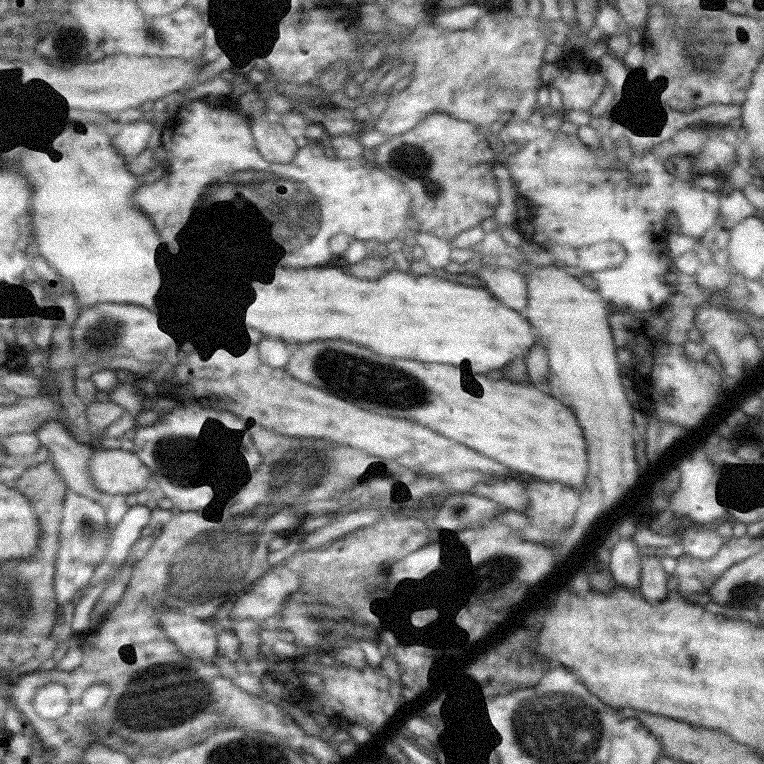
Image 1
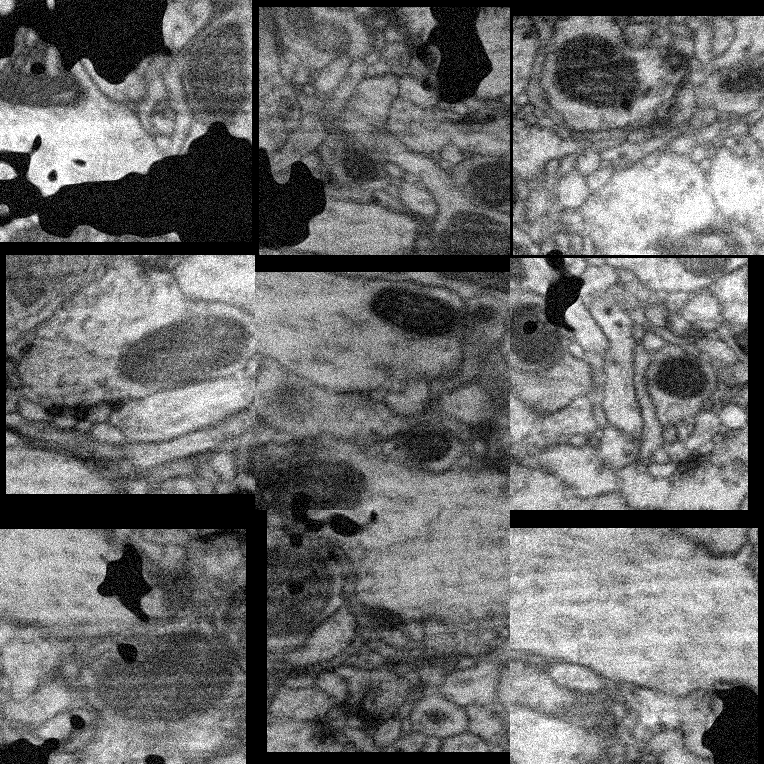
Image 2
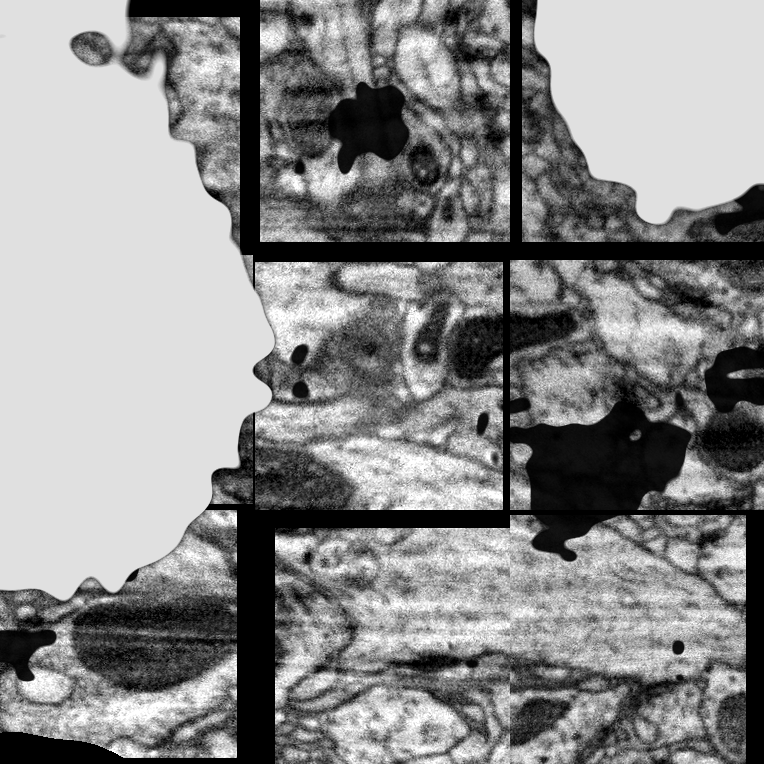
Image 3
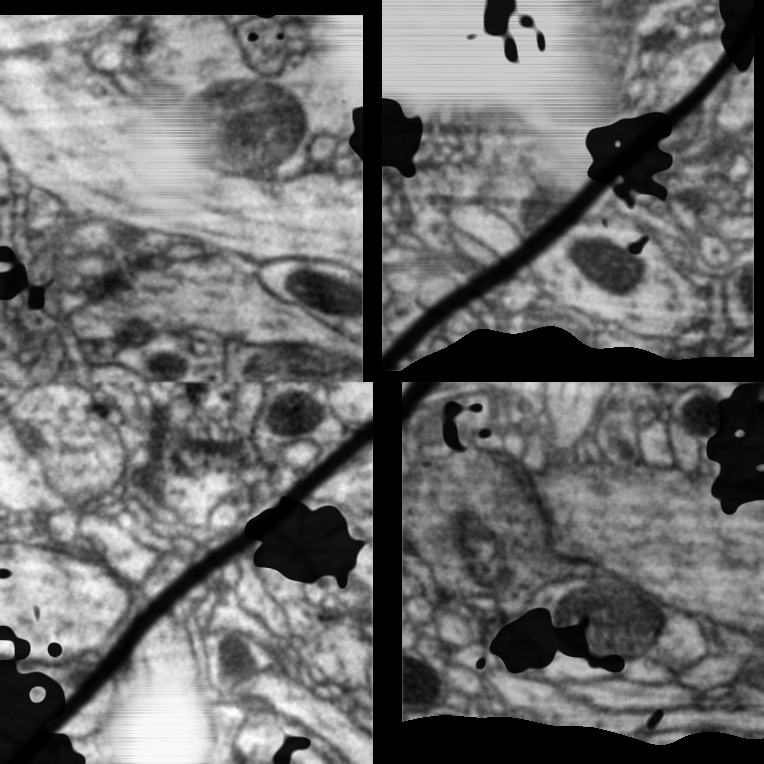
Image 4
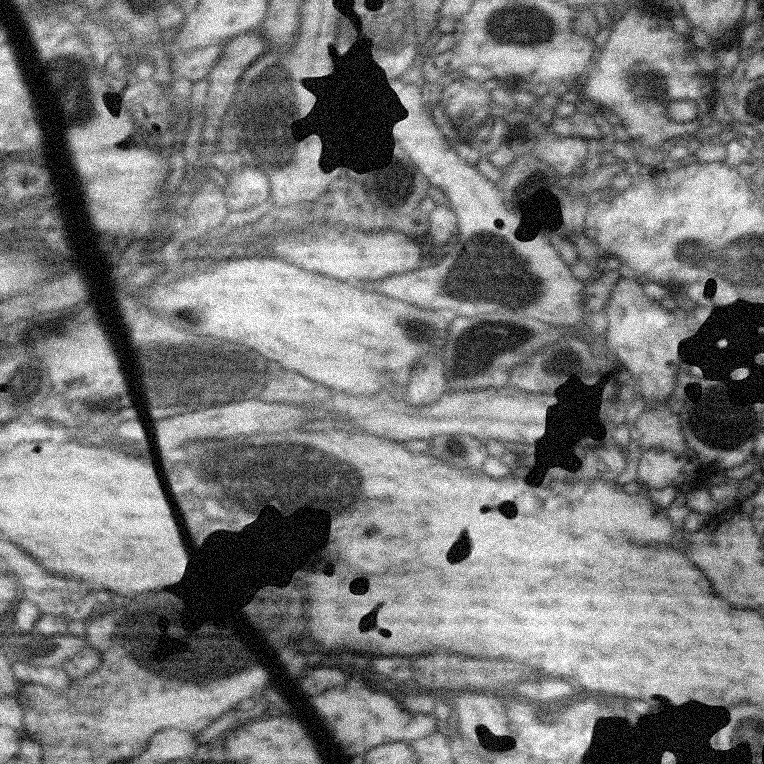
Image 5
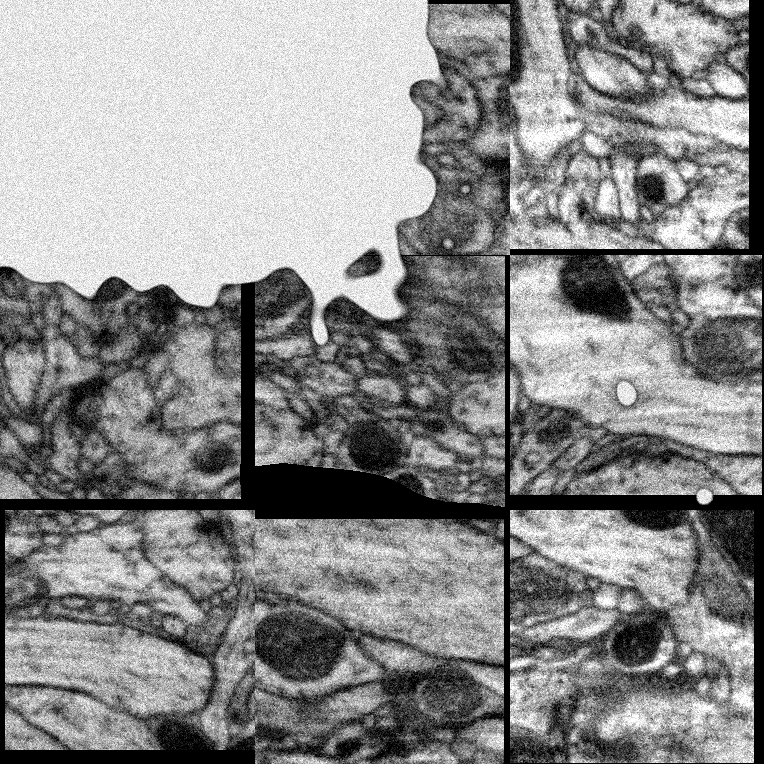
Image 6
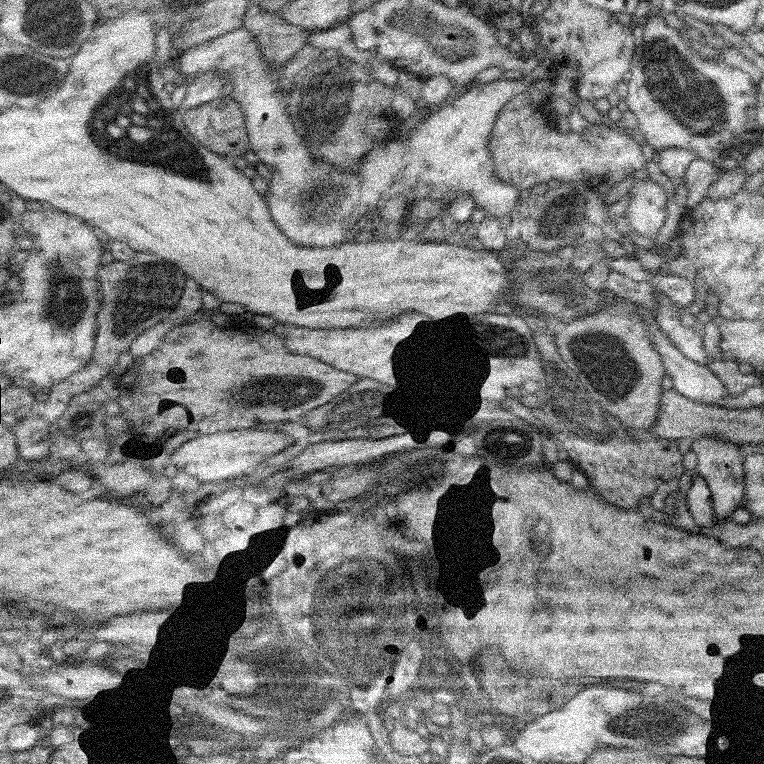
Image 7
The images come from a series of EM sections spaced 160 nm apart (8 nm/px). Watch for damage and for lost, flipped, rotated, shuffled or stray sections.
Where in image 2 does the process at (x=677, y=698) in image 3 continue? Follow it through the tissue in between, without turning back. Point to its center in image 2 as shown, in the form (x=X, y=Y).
(x=692, y=714)

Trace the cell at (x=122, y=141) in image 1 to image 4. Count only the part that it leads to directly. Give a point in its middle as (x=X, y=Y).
(x=107, y=57)

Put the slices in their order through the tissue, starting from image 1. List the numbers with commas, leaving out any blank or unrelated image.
1, 4, 6, 7, 2, 5, 3

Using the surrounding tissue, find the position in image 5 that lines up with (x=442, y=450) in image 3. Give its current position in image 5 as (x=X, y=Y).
(x=442, y=448)

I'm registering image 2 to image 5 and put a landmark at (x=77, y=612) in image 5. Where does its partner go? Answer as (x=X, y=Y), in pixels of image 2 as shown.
(x=41, y=664)

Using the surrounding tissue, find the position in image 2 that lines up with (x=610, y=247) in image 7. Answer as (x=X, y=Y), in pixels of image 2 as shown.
(x=538, y=222)

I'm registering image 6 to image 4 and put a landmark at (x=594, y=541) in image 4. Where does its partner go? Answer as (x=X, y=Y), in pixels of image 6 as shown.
(x=291, y=566)

